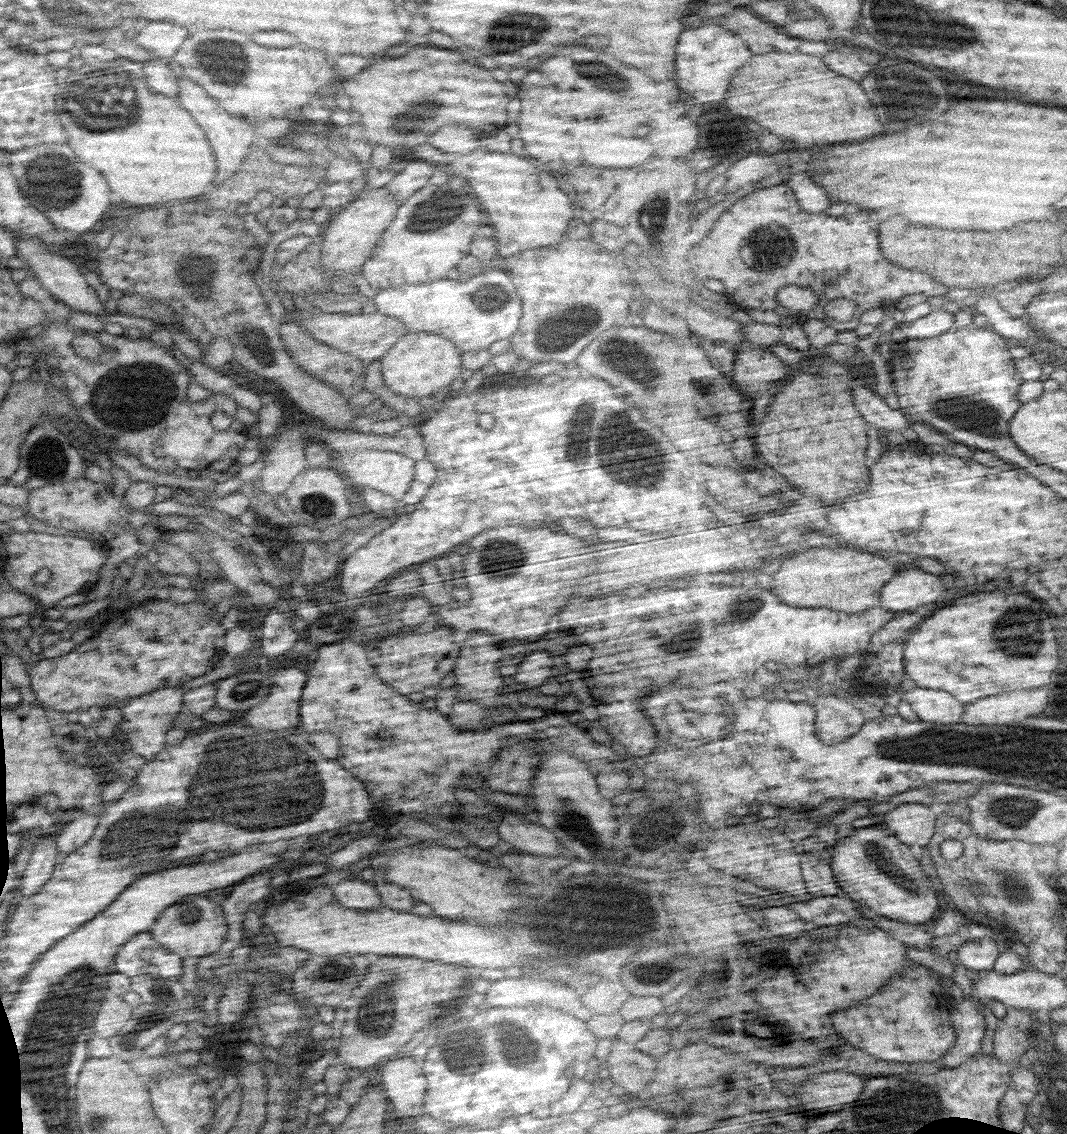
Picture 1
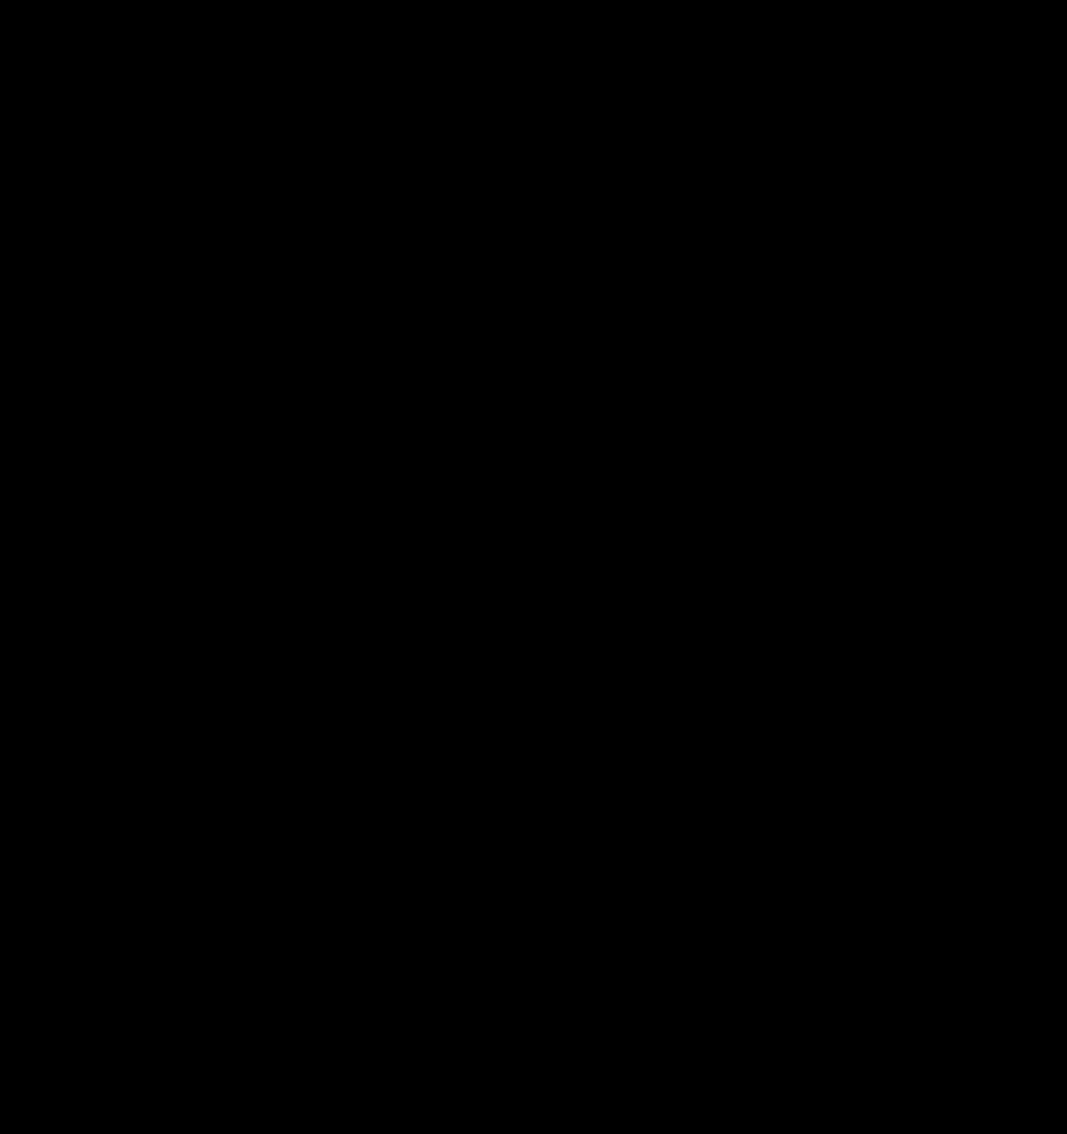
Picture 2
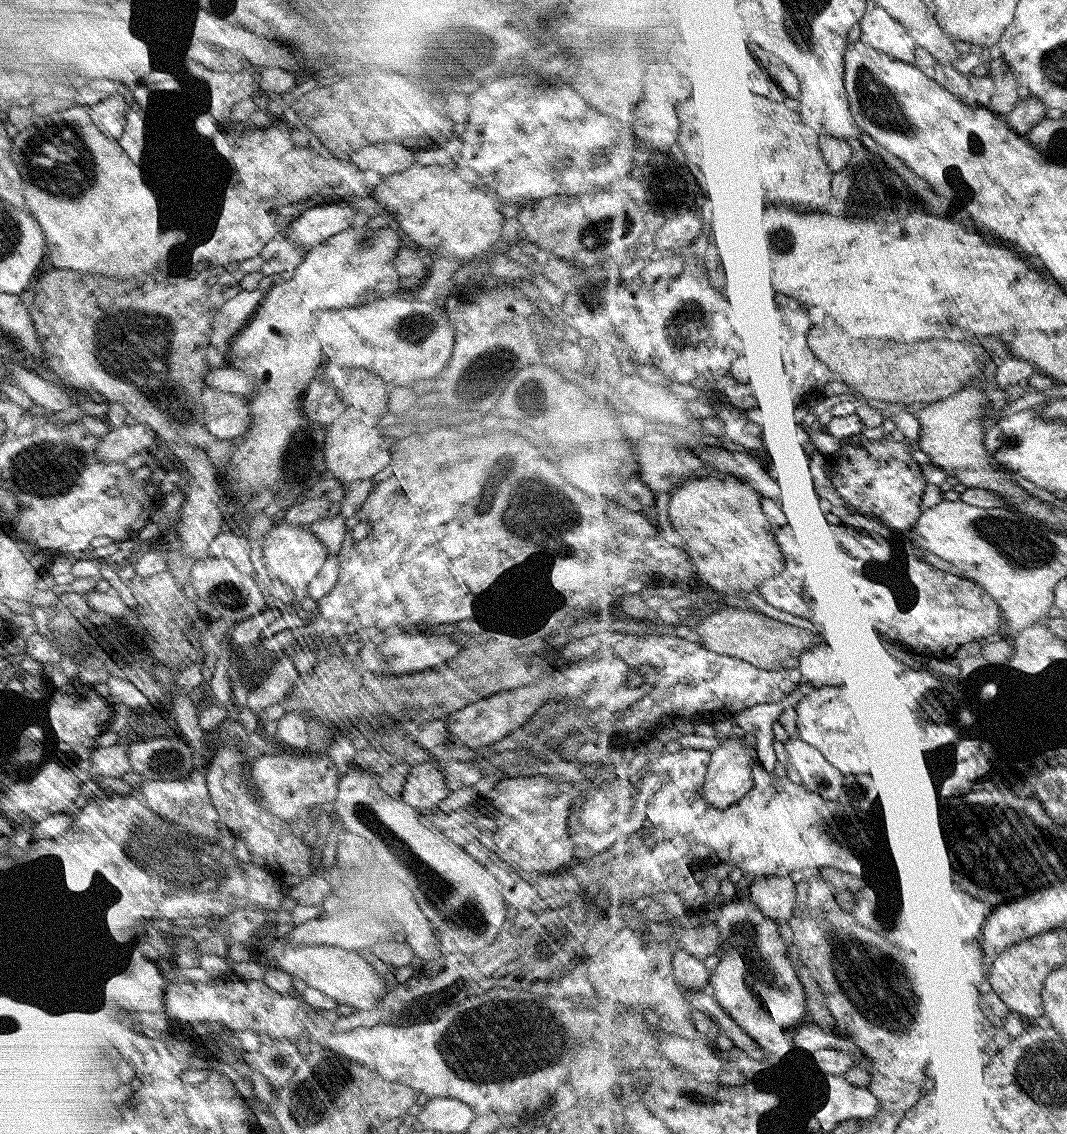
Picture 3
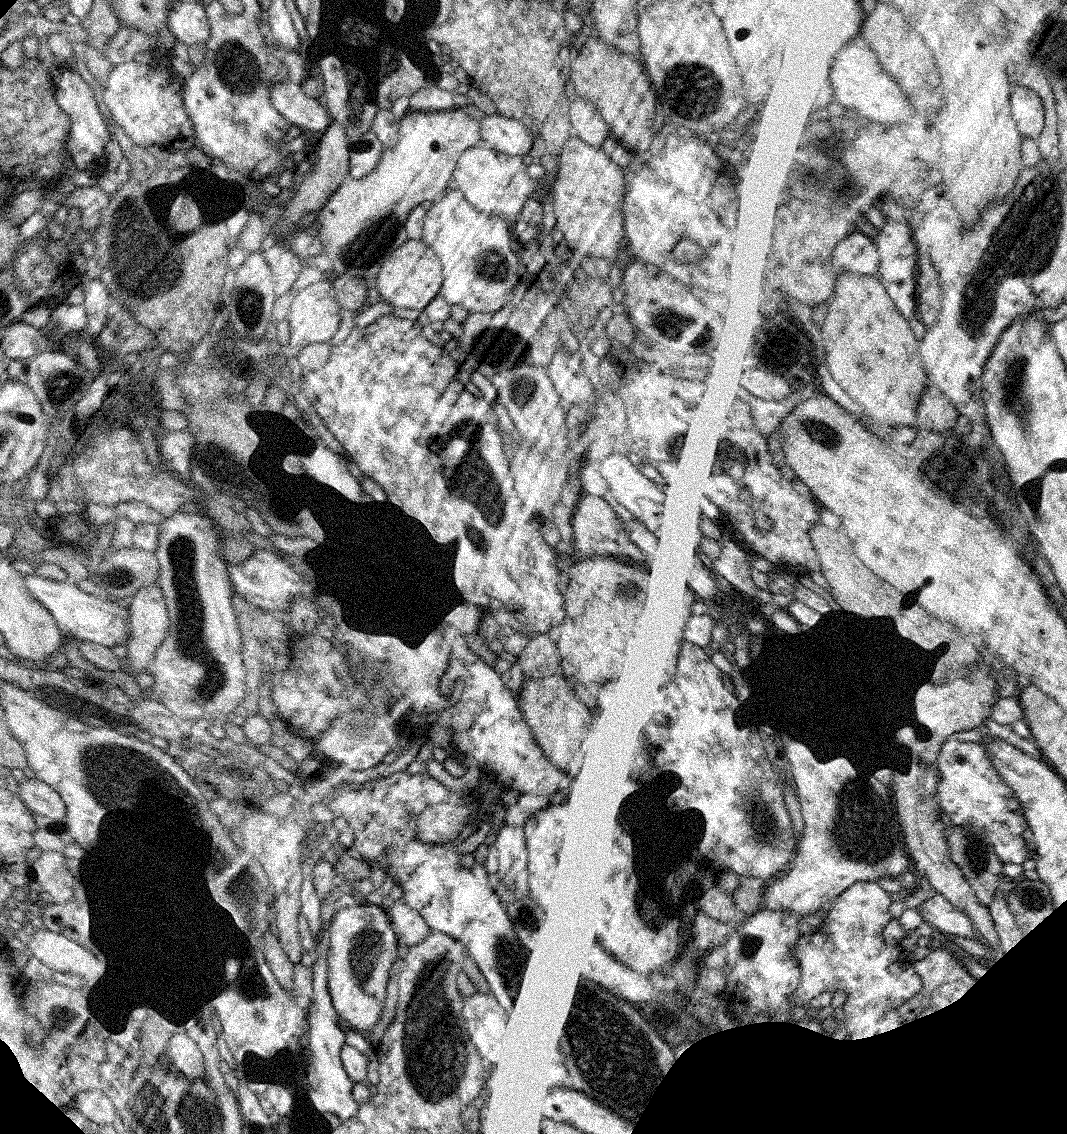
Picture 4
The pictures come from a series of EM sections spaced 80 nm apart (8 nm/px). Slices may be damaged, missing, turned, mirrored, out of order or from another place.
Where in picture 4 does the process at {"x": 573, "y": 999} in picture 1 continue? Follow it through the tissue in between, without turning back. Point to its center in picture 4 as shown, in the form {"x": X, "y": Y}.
{"x": 36, "y": 796}

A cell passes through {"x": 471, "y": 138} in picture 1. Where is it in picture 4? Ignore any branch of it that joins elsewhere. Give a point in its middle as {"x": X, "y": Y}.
{"x": 589, "y": 126}

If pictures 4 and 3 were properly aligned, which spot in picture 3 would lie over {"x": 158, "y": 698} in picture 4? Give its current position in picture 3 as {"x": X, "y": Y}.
{"x": 454, "y": 948}

